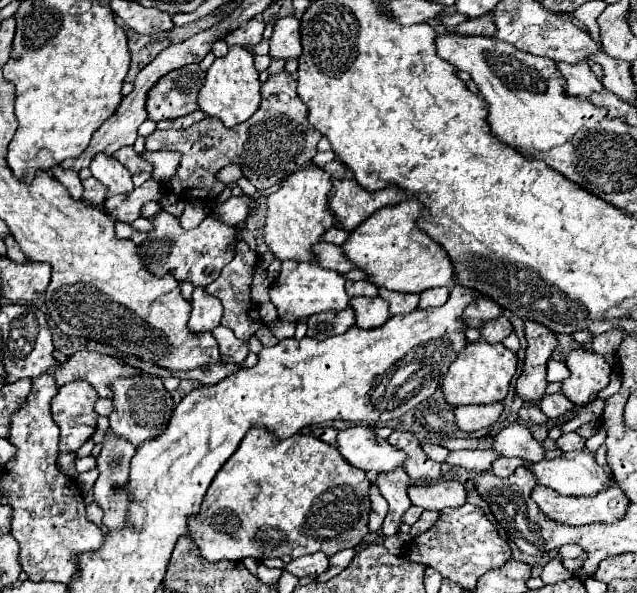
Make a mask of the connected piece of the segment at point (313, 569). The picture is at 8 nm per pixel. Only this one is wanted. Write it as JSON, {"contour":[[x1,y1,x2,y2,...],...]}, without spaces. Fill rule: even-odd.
{"contour":[[318,551,318,553,312,553,312,555,304,555,304,557,298,557,298,559,292,559,286,569,296,575,296,577,318,577,322,575,324,571,328,571,330,563,328,563,328,557]]}

